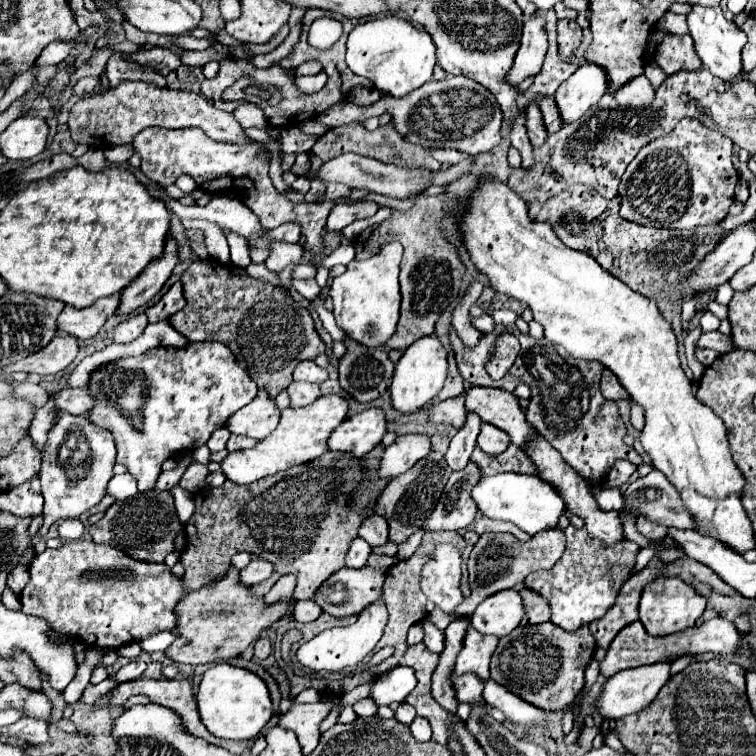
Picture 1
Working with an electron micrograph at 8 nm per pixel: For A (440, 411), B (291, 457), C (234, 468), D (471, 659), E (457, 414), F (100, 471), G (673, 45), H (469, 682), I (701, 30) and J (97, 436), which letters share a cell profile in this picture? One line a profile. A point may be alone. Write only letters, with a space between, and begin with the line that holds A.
A E
B C
D
F J
G
H
I

